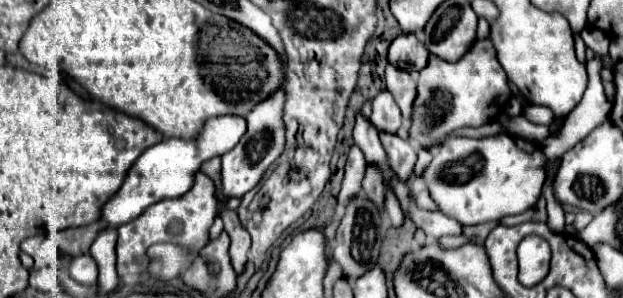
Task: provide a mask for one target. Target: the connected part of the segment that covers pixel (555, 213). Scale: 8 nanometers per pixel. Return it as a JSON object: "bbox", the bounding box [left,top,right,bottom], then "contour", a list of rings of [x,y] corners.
{"bbox":[544,182,564,232],"contour":[[[548,182],[544,186],[544,196],[546,196],[546,208],[548,208],[548,226],[554,232],[562,232],[564,230],[564,210],[562,206],[556,202],[554,192],[552,192],[552,182]]]}

